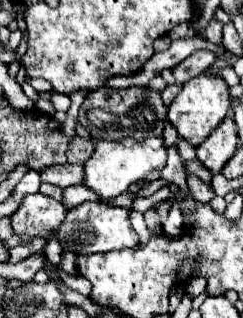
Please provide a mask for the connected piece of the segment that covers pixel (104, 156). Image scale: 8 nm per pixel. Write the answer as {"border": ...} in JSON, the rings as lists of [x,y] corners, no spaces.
{"border":[[[149,136],[149,138],[143,138],[133,144],[99,140],[95,144],[93,156],[85,162],[85,182],[83,184],[89,186],[93,192],[97,192],[101,196],[101,200],[107,200],[107,198],[119,196],[133,182],[143,180],[147,174],[151,174],[155,170],[163,170],[165,164],[167,164],[167,148],[163,144],[163,138]]]}

